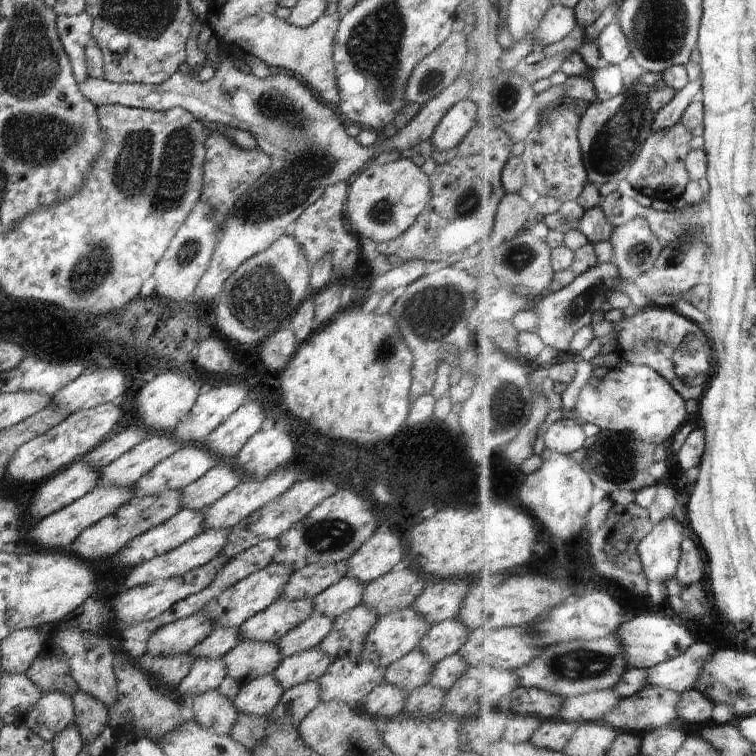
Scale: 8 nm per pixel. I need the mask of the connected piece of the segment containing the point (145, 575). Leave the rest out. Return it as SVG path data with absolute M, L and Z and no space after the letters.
M210 529L202 531L198 536L191 538L188 542L178 546L178 548L135 566L131 569L130 576L126 578L124 588L127 591L137 586L152 584L156 581L165 581L174 577L181 577L191 570L204 566L207 562L218 557L218 553L226 546L229 530Z

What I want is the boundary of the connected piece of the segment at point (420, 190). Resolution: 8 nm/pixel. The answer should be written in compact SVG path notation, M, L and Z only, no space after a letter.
M400 158L381 166L371 165L348 183L346 218L358 238L390 242L403 235L430 202L429 176L410 159Z

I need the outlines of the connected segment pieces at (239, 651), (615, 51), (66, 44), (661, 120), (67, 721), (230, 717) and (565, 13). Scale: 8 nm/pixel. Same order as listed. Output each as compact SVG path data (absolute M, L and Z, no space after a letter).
M244 640L221 659L227 676L241 685L255 678L271 675L282 662L279 650L273 643Z
M617 18L606 30L602 31L598 38L600 38L598 45L601 58L608 58L610 64L624 64L630 56L633 56L628 37Z
M84 12L74 16L59 16L55 22L57 35L71 60L72 72L78 84L89 76L84 50L92 39L92 17Z
M704 79L691 80L685 89L678 92L678 96L670 102L670 106L666 106L660 114L658 120L654 124L654 132L662 132L662 130L670 130L672 126L676 126L678 122L682 122L686 108L694 102L696 95L703 90Z
M44 693L25 716L24 724L40 738L52 742L67 726L75 722L73 700L64 693Z
M218 690L208 691L193 698L194 720L219 735L231 736L239 712L232 701Z
M562 3L560 6L552 5L548 16L540 26L540 36L546 44L554 44L564 40L568 34L572 34L578 28L578 24L576 10L562 6Z

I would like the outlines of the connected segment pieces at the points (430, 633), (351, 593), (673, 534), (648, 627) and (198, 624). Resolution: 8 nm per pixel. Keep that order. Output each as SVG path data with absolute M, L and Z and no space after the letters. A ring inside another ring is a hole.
M458 618L446 619L432 624L423 634L417 648L435 665L443 658L456 654L463 642L466 642L469 631Z
M354 577L342 578L311 598L314 612L334 620L347 610L352 610L361 604L365 584Z
M668 520L650 532L642 544L642 560L648 570L650 580L668 584L678 576L678 566L682 560L684 534L678 520Z
M642 614L634 620L628 620L621 626L620 632L616 636L622 638L620 642L624 646L630 666L636 666L636 668L657 667L660 662L666 662L684 654L696 642L696 638L690 634L690 630L686 626L674 622L672 618L654 616L654 614L650 614L650 616Z
M194 614L161 626L147 638L147 653L154 658L188 653L210 636L211 622L203 614Z

